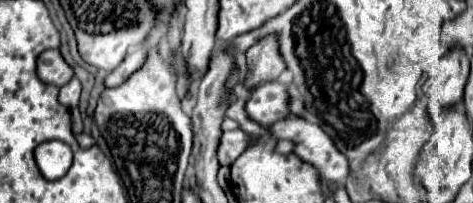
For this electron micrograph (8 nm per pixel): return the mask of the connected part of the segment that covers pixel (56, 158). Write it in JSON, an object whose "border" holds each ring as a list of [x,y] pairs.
{"border":[[[56,140],[44,142],[38,145],[34,151],[36,151],[34,159],[38,163],[38,169],[50,181],[66,175],[66,171],[72,165],[72,151],[70,151],[70,147],[66,147],[66,143]]]}

